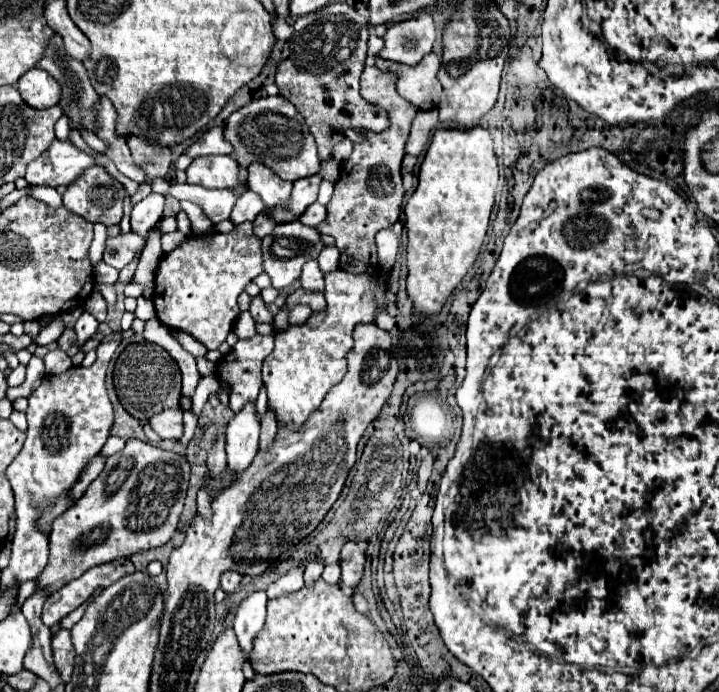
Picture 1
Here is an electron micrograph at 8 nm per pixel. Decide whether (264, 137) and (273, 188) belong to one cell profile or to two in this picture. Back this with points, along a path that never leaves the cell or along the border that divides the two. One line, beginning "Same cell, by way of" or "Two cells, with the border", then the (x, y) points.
Two cells, with the border (244, 171), (254, 161), (257, 161), (272, 169), (273, 174), (292, 183)

